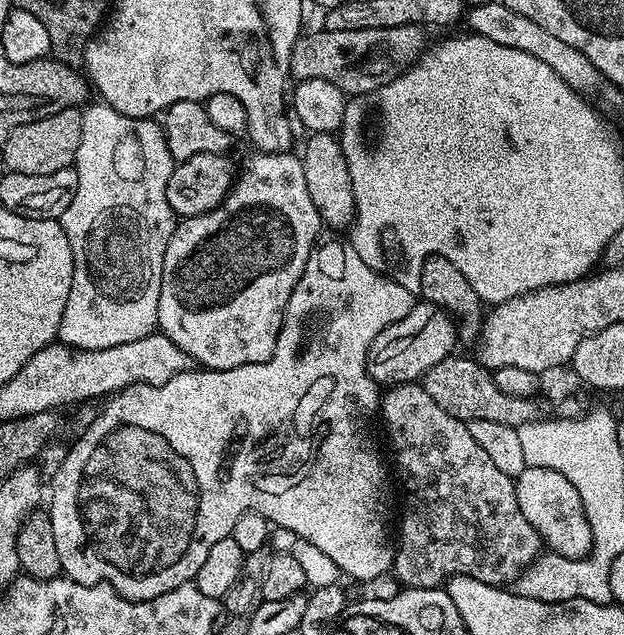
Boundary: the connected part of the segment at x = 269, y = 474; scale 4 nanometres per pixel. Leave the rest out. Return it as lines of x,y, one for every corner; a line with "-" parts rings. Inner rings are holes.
321,239
321,240
318,240
318,242
317,242
317,244
316,244
316,245
314,245
314,246
313,246
313,250
312,250
312,251
311,251
311,255
310,255
310,256
309,256
309,258
308,258
308,259
307,259
307,267
306,267
306,268
305,268
305,270
304,270
304,271
303,271
303,275
302,275
302,276
301,276
301,278
300,278
300,279
299,279
299,283
295,283
295,291
291,291
291,299
290,299
290,300
289,300
289,302
288,302
288,303
287,303
287,307
286,307
286,308
285,308
285,318
284,318
284,319
283,319
283,327
282,327
282,328
281,328
281,330
280,330
280,331
279,331
279,339
278,339
278,340
277,340
277,342
276,342
276,343
275,343
275,351
274,351
274,352
273,352
273,354
272,354
272,355
271,355
271,359
267,359
267,360
266,360
266,361
264,361
264,362
263,362
263,363
251,363
251,364
250,364
250,365
244,365
244,366
243,366
243,367
231,367
231,368
230,368
230,369
206,369
206,368
204,368
204,367
199,367
199,368
196,368
196,369
193,369
193,370
190,370
190,371
189,371
189,372
187,372
187,373
180,373
180,374
179,374
179,375
175,375
175,377
174,377
174,378
173,378
173,379
167,379
167,383
163,383
163,384
162,384
162,385
132,385
132,386
131,386
131,387
127,387
127,388
126,388
126,389
122,389
122,390
121,390
121,392
120,392
120,393
118,393
118,394
116,394
116,395
113,395
113,396
110,396
110,397
109,397
109,398
108,398
108,400
106,400
106,401
105,401
105,402
104,402
104,405
105,405
105,404
106,404
106,405
105,405
105,410
103,410
103,411
102,411
102,409
101,409
101,410
100,410
100,412
98,412
98,413
97,413
97,414
96,414
96,417
95,417
95,419
94,419
94,421
93,421
93,422
92,422
92,423
91,423
91,424
90,424
90,425
89,425
89,426
88,426
88,427
86,427
86,429
84,429
84,431
83,431
83,432
82,432
82,433
81,433
81,434
80,434
80,436
79,436
79,437
81,437
81,438
79,438
79,439
78,439
78,441
77,441
77,442
75,442
75,443
74,443
74,442
72,442
72,444
70,444
70,445
69,445
69,454
68,454
68,455
67,455
67,459
65,459
65,460
64,460
64,462
63,462
63,467
60,467
60,469
59,469
59,473
58,473
58,474
57,474
57,475
55,475
55,477
54,477
54,478
53,478
53,480
52,480
52,482
51,482
51,488
53,488
53,498
51,498
51,499
50,499
50,501
49,501
49,506
47,506
47,512
48,512
48,515
49,515
49,518
50,518
50,519
51,519
51,528
52,528
52,529
54,529
54,530
55,530
55,551
59,551
59,563
60,563
60,564
61,564
61,571
62,571
62,574
64,574
64,576
66,576
66,577
69,577
69,578
70,578
70,579
72,579
72,580
73,580
73,581
74,581
74,582
75,582
75,583
83,583
83,584
84,584
84,585
99,585
99,584
102,584
102,583
104,583
104,584
107,584
107,585
109,585
109,586
110,586
110,587
112,587
112,588
113,588
113,590
114,590
114,591
116,591
116,592
117,592
117,593
120,593
120,594
121,594
121,596
122,596
122,597
126,597
126,598
127,598
127,600
129,600
129,601
150,601
150,600
151,600
151,599
155,599
155,598
156,598
156,597
158,597
158,596
159,596
159,595
163,595
163,594
164,594
164,593
166,593
166,592
167,592
167,591
171,591
171,590
172,590
172,589
177,589
177,588
178,588
178,587
179,587
179,586
181,586
181,585
187,585
187,584
190,584
190,582
192,582
192,581
193,581
193,580
194,580
194,578
196,578
196,575
197,575
197,572
198,572
198,571
199,571
199,567
203,567
203,563
204,563
204,561
206,561
206,559
207,559
207,551
211,551
211,547
215,547
215,543
219,543
219,539
223,539
223,538
224,538
224,537
228,537
228,536
230,536
230,534
232,534
232,531
233,531
233,528
234,528
234,527
235,527
235,522
236,522
236,521
237,521
237,520
239,520
239,515
243,515
243,514
244,514
244,513
248,513
248,512
250,512
250,511
252,511
252,512
255,512
255,513
258,513
258,514
259,514
259,515
263,515
263,516
264,516
264,517
265,517
265,518
267,518
267,519
268,519
268,520
269,520
269,523
270,523
270,526
273,526
273,527
276,527
276,528
277,528
277,525
278,525
278,527
279,527
279,528
281,528
281,529
286,529
286,531
287,531
287,532
289,532
289,533
294,533
294,535
295,535
295,536
297,536
297,537
302,537
302,539
303,539
303,540
305,540
305,541
306,541
306,543
307,543
307,544
309,544
309,545
314,545
314,547
315,547
315,548
317,548
317,549
318,549
318,551
319,551
319,552
321,552
321,553
322,553
322,555
323,555
323,556
325,556
325,557
326,557
326,559
327,559
327,560
329,560
329,561
330,561
330,563
331,563
331,564
333,564
333,565
334,565
334,567
335,567
335,568
337,568
337,569
342,569
342,571
343,571
343,572
345,572
345,573
346,573
346,575
347,575
347,576
349,576
349,577
354,577
354,579
355,579
355,580
357,580
357,581
373,581
373,580
375,580
375,579
376,579
376,577
381,577
381,576
383,576
383,575
384,575
384,573
386,573
386,574
388,574
388,573
389,573
389,572
390,572
390,570
392,570
392,568
393,568
393,555
394,555
394,552
395,552
395,545
394,545
394,542
393,542
393,541
392,541
392,540
391,540
391,533
390,533
390,537
389,537
389,469
388,469
388,467
387,467
387,466
385,466
385,465
384,465
384,463
383,463
383,462
381,462
381,453
380,453
380,451
379,451
379,450
377,450
377,445
376,445
376,443
375,443
375,442
373,442
373,421
374,421
374,425
375,425
375,418
376,418
376,417
377,417
377,416
378,416
378,413
379,413
379,410
380,410
380,407
381,407
381,398
382,398
382,396
383,396
383,393
382,393
382,390
381,390
381,389
380,389
380,388
379,388
379,386
378,386
378,384
377,384
377,383
376,383
376,382
374,382
374,381
373,381
373,380
372,380
372,379
370,379
370,378
369,378
369,372
368,372
368,371
367,371
367,355
368,355
368,354
369,354
369,348
370,348
370,347
371,347
371,343
372,343
372,342
373,342
373,340
374,340
374,339
376,339
376,337
378,337
378,336
379,336
379,335
380,335
380,333
381,333
381,332
383,332
383,331
384,331
384,330
385,330
385,329
386,329
386,328
387,328
387,327
391,327
391,323
399,323
399,319
403,319
403,315
407,315
407,311
411,311
411,310
412,310
412,309
413,309
413,306
414,306
414,304
415,304
415,298
413,298
413,293
412,293
412,291
411,291
411,290
409,290
409,289
408,289
408,287
407,287
407,286
405,286
405,285
400,285
400,283
399,283
399,282
397,282
397,281
392,281
392,279
391,279
391,278
389,278
389,277
384,277
384,276
385,276
385,275
386,275
386,274
385,274
385,273
384,273
384,272
381,272
381,271
378,271
378,270
376,270
376,269
372,269
372,268
371,268
371,267
367,267
367,263
363,263
363,259
359,259
359,251
355,251
355,247
354,247
354,246
353,246
353,244
351,244
351,243
350,243
350,242
349,242
349,241
348,241
348,240
345,240
345,241
325,241
325,239

